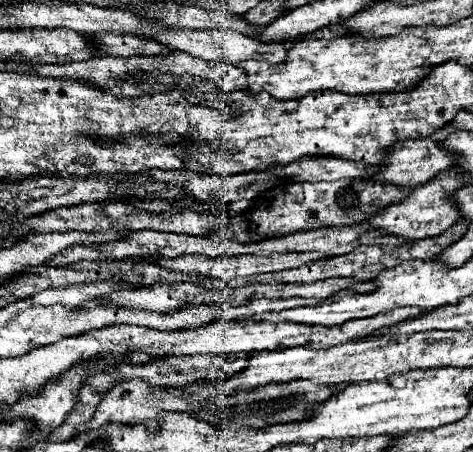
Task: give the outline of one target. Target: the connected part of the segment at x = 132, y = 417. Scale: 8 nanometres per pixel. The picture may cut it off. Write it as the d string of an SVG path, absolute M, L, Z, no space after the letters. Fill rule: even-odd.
M139 379L137 381L125 381L125 383L115 385L113 389L109 389L103 395L93 419L87 425L81 425L79 431L81 433L91 431L91 429L97 429L97 427L101 427L105 423L143 423L143 425L155 429L159 425L159 417L161 417L159 413L161 411L179 411L179 409L195 411L195 407L197 407L195 401L187 401L181 395L175 395L173 391L149 387L145 381L139 381Z

